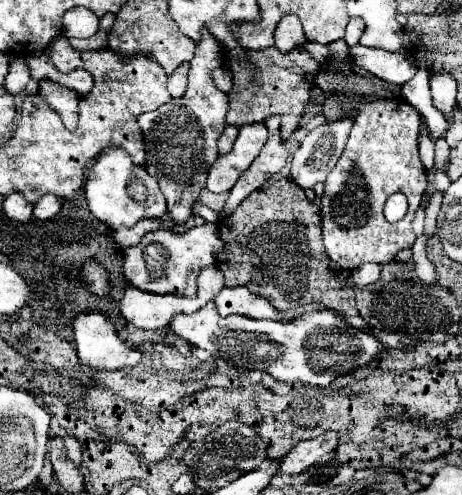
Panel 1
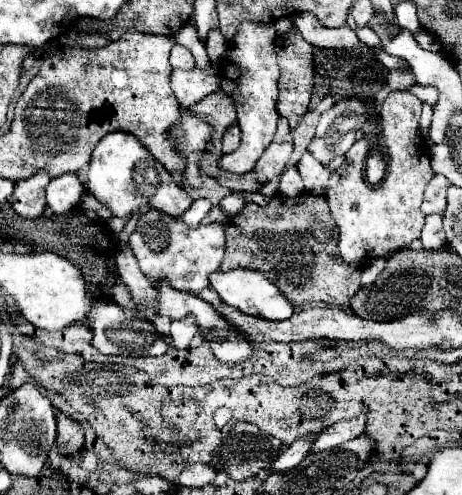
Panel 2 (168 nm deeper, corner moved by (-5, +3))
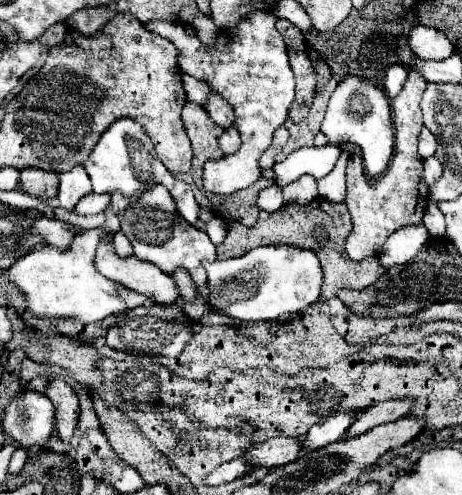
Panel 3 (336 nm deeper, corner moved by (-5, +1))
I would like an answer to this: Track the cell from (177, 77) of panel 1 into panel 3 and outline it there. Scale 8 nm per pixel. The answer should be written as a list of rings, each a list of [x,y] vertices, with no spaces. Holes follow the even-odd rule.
[[[184,75],[182,83],[184,83],[184,91],[186,91],[188,101],[202,105],[208,99],[210,87],[206,87],[206,83],[200,83],[198,79],[190,79],[190,75]]]

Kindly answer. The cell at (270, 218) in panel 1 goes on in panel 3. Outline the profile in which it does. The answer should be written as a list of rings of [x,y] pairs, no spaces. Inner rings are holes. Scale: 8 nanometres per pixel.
[[[322,197],[314,199],[314,203],[308,203],[306,207],[296,203],[284,203],[278,211],[266,213],[260,211],[258,223],[254,227],[242,227],[242,223],[232,223],[228,227],[228,235],[222,245],[218,245],[218,257],[220,259],[232,259],[248,253],[254,247],[260,245],[294,245],[294,247],[306,247],[314,251],[322,263],[324,271],[324,285],[322,285],[322,297],[330,299],[336,297],[340,289],[364,289],[376,283],[386,269],[380,265],[378,257],[370,257],[364,261],[352,261],[346,255],[344,243],[346,237],[352,231],[352,221],[348,207],[344,203],[332,203]]]

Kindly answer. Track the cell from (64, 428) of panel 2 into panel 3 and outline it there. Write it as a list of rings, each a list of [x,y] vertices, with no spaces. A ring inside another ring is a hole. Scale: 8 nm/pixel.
[[[54,375],[52,381],[48,383],[46,397],[52,401],[56,409],[56,431],[62,437],[62,441],[68,441],[78,423],[78,413],[80,413],[78,395],[62,377]]]

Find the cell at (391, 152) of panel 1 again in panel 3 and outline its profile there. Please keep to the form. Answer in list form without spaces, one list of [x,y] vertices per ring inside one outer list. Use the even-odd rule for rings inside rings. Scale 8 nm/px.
[[[410,67],[408,79],[402,91],[392,99],[392,117],[394,117],[394,129],[396,129],[394,155],[392,155],[392,161],[388,163],[388,169],[378,179],[370,179],[364,173],[363,160],[360,155],[350,155],[348,159],[346,205],[352,215],[354,229],[346,241],[346,253],[354,261],[362,261],[366,257],[378,255],[384,241],[396,229],[422,223],[424,209],[428,205],[428,185],[422,179],[422,157],[418,155],[416,147],[418,147],[418,135],[422,129],[420,99],[422,99],[426,85],[428,81],[420,75],[420,71]]]

